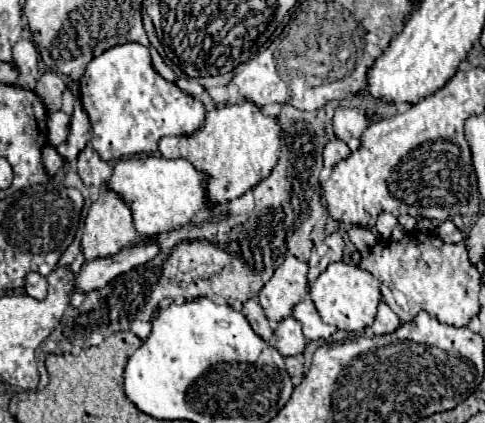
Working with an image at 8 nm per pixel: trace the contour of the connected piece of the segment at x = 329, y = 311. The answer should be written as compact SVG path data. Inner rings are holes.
M335 262L335 264L329 264L309 284L309 294L325 324L331 324L345 332L363 332L363 328L371 326L375 320L377 304L381 302L379 286L381 286L379 280L373 278L367 270L345 262Z

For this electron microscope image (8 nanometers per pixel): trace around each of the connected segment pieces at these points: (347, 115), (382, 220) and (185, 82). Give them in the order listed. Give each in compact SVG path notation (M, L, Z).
M337 108L333 118L335 136L343 140L351 150L357 150L361 146L361 134L367 124L369 124L369 116L363 110Z
M381 214L377 224L375 224L375 230L379 232L381 238L387 240L387 238L391 238L391 230L393 230L395 224L397 224L397 218L393 214Z
M181 76L177 82L175 82L183 92L187 92L187 94L191 94L191 96L199 96L201 92L203 92L203 86L199 86L197 82L193 82L193 80L189 80L187 76Z

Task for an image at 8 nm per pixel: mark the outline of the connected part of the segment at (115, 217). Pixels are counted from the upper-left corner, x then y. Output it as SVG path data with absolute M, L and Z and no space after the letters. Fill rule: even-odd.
M101 188L99 198L91 204L89 214L85 218L85 228L83 228L83 240L81 240L81 248L87 260L95 260L95 258L105 258L111 256L115 252L119 252L121 248L125 248L127 244L135 242L135 238L139 236L139 232L133 226L133 214L129 204L113 190L109 188Z

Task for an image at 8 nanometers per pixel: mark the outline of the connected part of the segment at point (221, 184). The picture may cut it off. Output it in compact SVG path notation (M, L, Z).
M243 100L241 104L225 104L205 114L205 126L189 136L165 136L159 142L165 158L185 158L209 176L207 190L211 204L225 204L239 198L245 190L267 178L279 160L281 126L277 118L263 114L259 106Z

